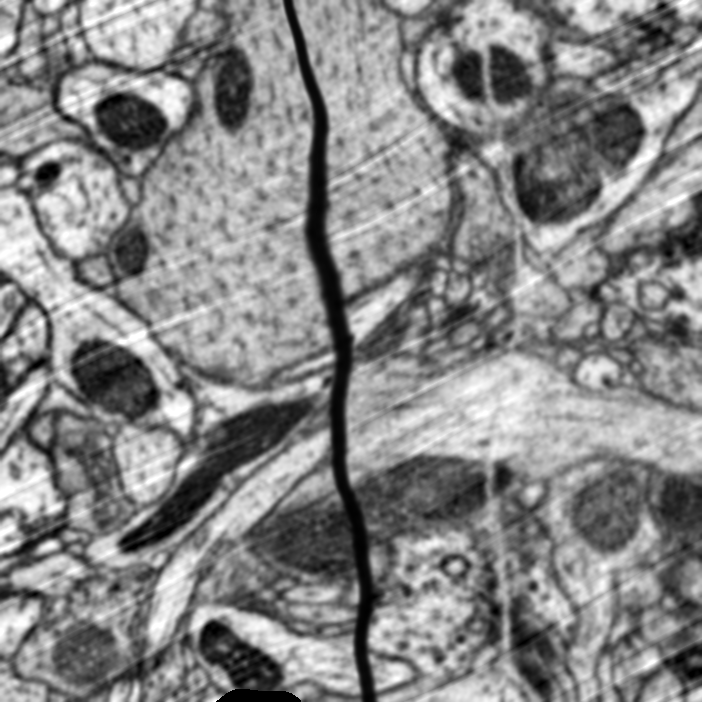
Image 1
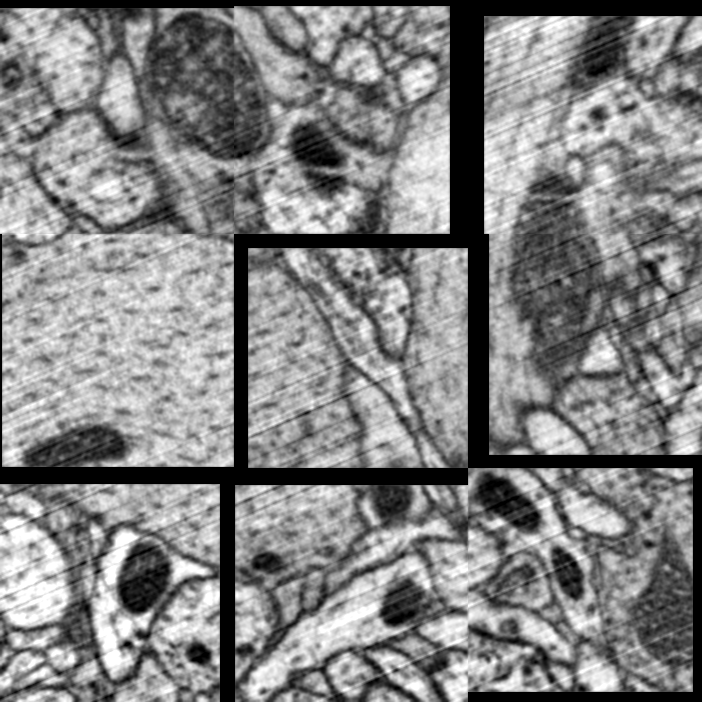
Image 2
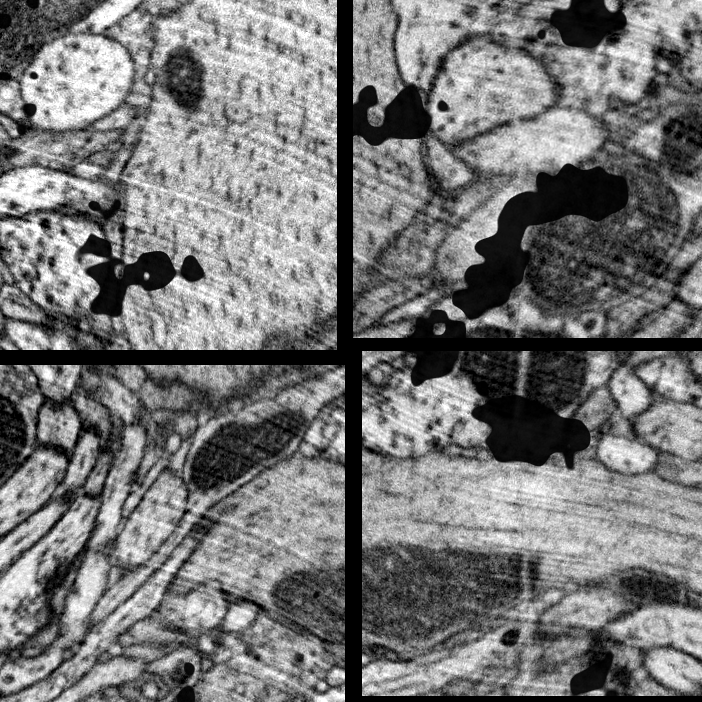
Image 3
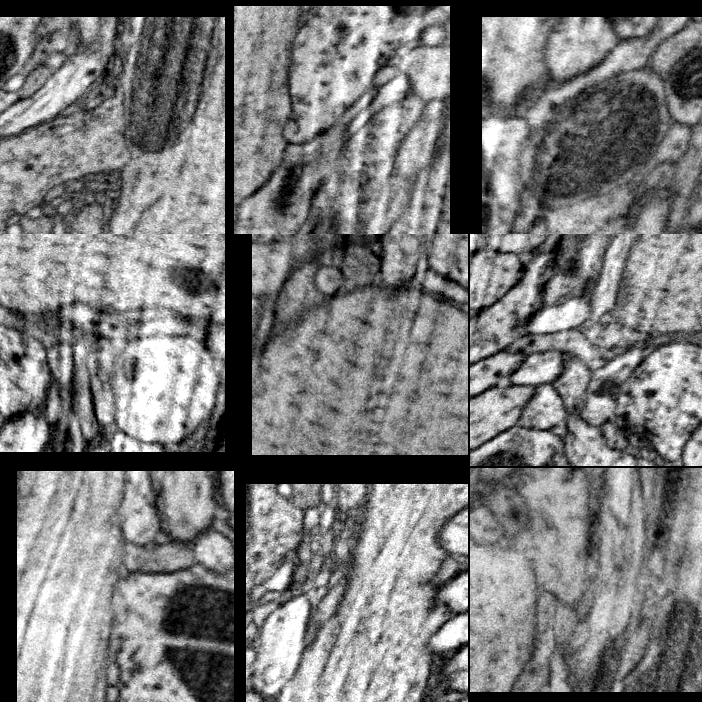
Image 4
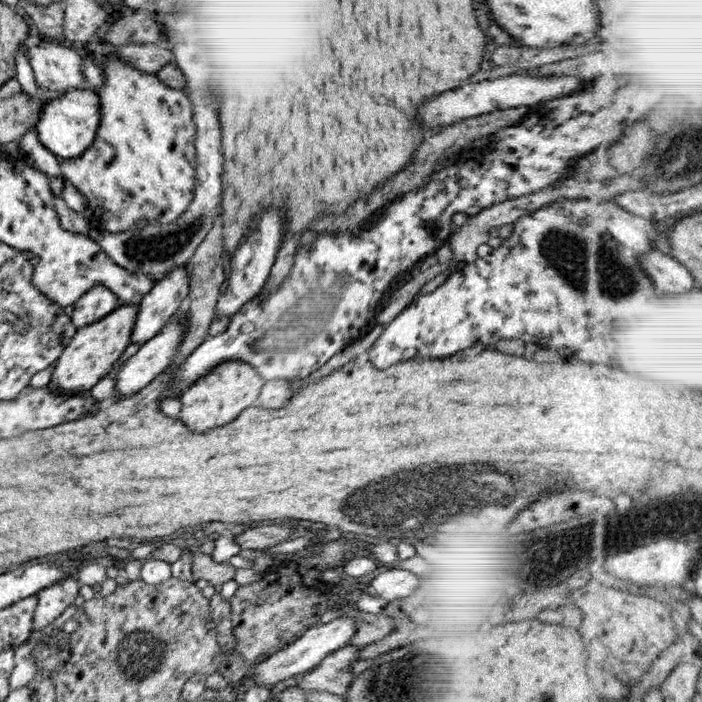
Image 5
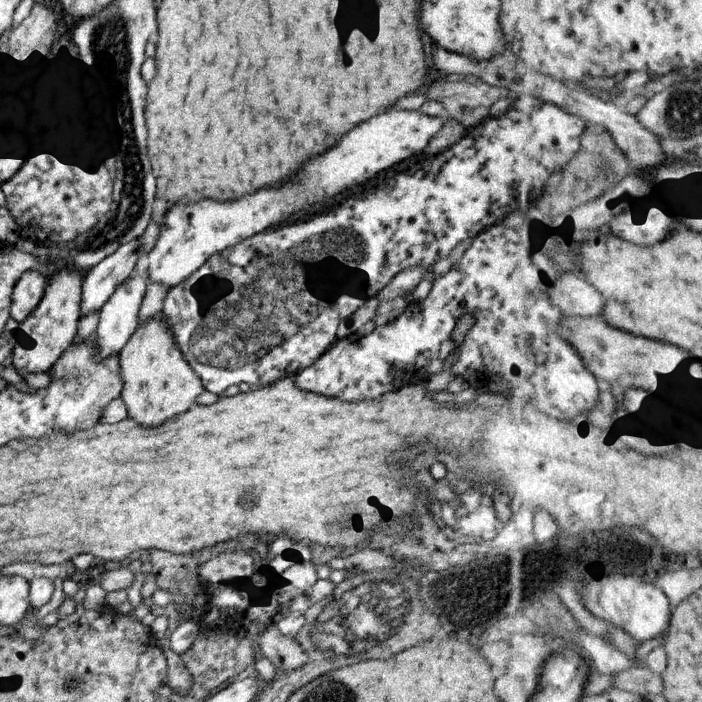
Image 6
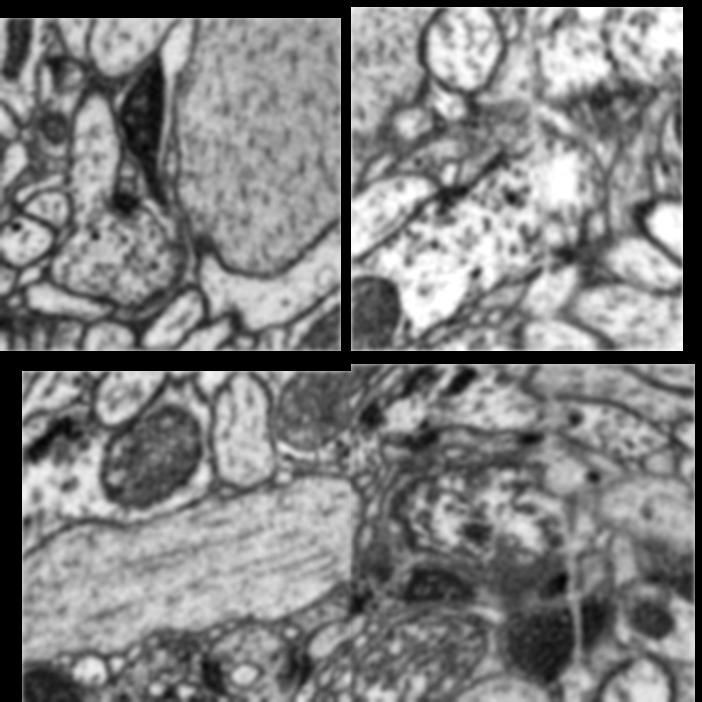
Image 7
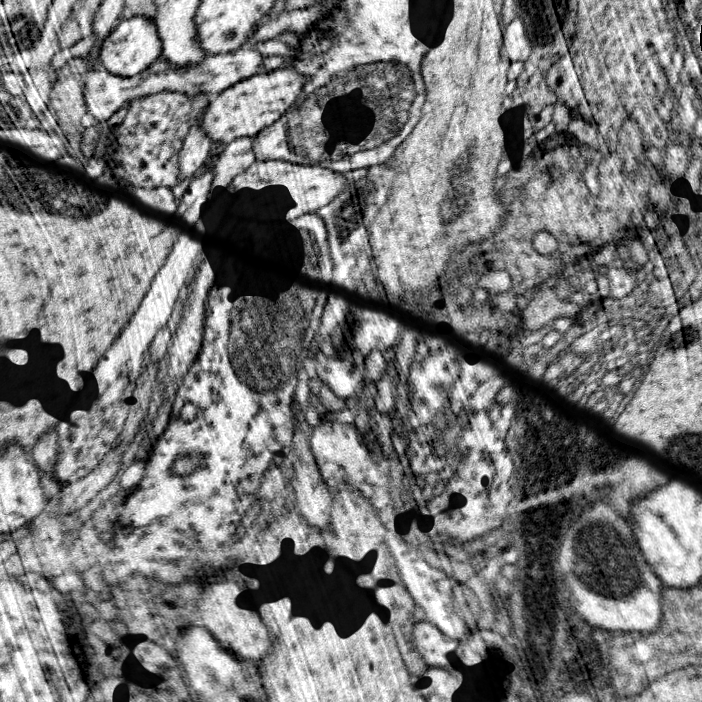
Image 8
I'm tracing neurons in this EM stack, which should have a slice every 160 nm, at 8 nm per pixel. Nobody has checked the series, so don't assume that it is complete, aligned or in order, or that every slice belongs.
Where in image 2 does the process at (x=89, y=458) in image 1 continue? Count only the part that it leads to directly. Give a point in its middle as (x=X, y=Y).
(x=523, y=581)

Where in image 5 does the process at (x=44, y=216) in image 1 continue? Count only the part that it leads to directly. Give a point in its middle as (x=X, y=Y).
(x=143, y=169)

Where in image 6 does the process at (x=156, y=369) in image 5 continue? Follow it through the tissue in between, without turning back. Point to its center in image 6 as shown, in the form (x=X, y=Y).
(x=118, y=323)

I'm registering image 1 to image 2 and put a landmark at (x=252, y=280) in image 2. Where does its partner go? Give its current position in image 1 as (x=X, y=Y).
(x=410, y=195)

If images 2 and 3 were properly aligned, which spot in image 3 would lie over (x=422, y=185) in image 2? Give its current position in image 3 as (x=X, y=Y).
(x=511, y=484)

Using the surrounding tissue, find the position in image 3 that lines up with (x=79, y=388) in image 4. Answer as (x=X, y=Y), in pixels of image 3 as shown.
(x=58, y=141)

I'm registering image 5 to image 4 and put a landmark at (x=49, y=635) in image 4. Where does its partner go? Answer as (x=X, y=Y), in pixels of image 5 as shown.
(x=585, y=424)

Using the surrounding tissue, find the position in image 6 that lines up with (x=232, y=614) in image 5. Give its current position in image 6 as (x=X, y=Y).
(x=183, y=652)

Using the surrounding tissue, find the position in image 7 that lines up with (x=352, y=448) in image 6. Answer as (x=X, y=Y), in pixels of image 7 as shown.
(x=381, y=513)

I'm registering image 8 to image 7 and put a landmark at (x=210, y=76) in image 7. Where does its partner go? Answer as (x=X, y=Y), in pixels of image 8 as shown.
(x=36, y=223)

